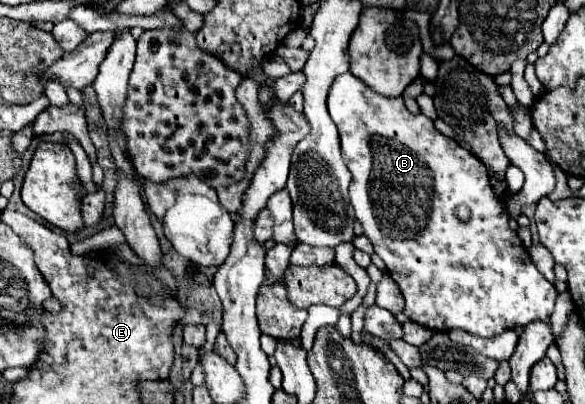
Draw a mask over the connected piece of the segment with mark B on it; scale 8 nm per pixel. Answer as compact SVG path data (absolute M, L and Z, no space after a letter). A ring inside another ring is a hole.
M345 72L345 74L339 74L331 88L329 88L329 96L327 96L327 108L329 108L329 114L331 114L331 120L337 124L339 128L339 136L341 136L341 156L347 164L347 168L351 170L353 174L353 180L351 180L351 186L349 186L349 196L351 196L351 204L355 208L355 216L357 220L361 222L363 226L363 232L365 236L373 242L375 246L375 252L381 256L381 260L385 262L387 270L389 270L389 276L397 282L397 286L401 288L403 292L403 298L405 298L405 316L417 324L423 324L431 330L437 330L437 332L447 332L451 328L461 328L461 330L467 330L475 336L483 336L483 338L489 338L489 336L495 336L495 334L501 334L505 330L511 330L519 324L529 324L529 322L535 322L535 320L547 320L551 314L553 314L553 306L555 306L555 298L557 298L557 290L555 286L545 280L539 270L535 268L535 264L531 262L531 256L529 252L525 252L525 248L521 246L517 234L509 228L509 218L507 218L507 212L503 208L503 204L495 198L493 190L491 190L491 184L489 184L489 174L487 174L487 168L469 152L465 150L463 146L459 146L455 140L443 136L435 126L433 126L433 120L429 120L427 116L423 114L411 114L407 108L405 108L405 102L403 98L383 98L375 92L369 90L367 84L359 82L359 78L355 78L351 72ZM457 206L467 206L471 216L467 222L459 220L457 218Z

